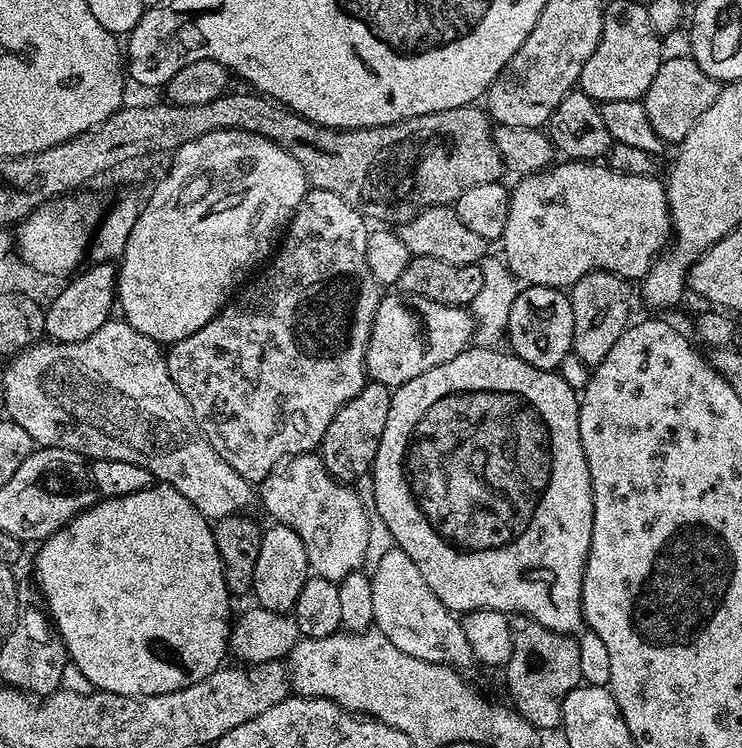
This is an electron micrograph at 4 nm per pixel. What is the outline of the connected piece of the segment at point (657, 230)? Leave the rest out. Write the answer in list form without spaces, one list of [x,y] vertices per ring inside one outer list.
[[[565,159],[563,162],[553,163],[550,170],[532,172],[528,176],[519,177],[515,182],[517,183],[516,188],[514,184],[511,189],[510,215],[506,218],[506,230],[502,237],[502,245],[504,244],[502,259],[507,264],[509,272],[521,285],[537,284],[538,286],[568,290],[571,289],[574,282],[578,282],[578,278],[597,270],[613,272],[623,276],[629,282],[640,282],[643,281],[645,274],[650,270],[653,260],[669,247],[670,237],[672,236],[672,219],[668,209],[668,189],[665,181],[656,176],[618,174],[604,162]]]

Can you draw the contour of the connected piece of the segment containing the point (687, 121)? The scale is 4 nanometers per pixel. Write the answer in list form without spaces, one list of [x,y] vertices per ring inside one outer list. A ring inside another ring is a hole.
[[[691,55],[661,59],[658,74],[654,74],[654,82],[650,82],[650,90],[646,90],[642,101],[646,118],[650,118],[650,126],[654,126],[661,142],[679,145],[686,134],[694,130],[694,122],[698,122],[698,118],[702,118],[702,114],[714,106],[714,98],[718,98],[720,89],[721,85],[710,78],[710,74],[706,74]]]

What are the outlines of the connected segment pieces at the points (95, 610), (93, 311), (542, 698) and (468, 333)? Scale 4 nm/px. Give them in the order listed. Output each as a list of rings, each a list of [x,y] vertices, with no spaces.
[[[160,482],[153,487],[138,490],[134,494],[126,494],[122,498],[97,499],[96,503],[90,505],[85,512],[78,514],[66,526],[62,526],[62,530],[58,530],[43,541],[39,548],[34,580],[38,585],[43,607],[56,626],[56,633],[66,646],[69,661],[92,683],[89,685],[93,689],[123,696],[157,696],[182,690],[186,686],[194,686],[194,682],[202,682],[202,678],[214,674],[225,663],[224,655],[227,657],[230,652],[228,647],[230,593],[222,570],[218,546],[214,546],[212,524],[208,517],[203,516],[186,497],[178,494],[178,490]]]
[[[109,261],[93,263],[88,270],[83,269],[45,307],[44,332],[55,343],[85,341],[95,330],[111,319],[111,310],[116,304],[115,288],[118,279],[117,267]]]
[[[512,614],[508,616],[512,635],[512,653],[503,669],[508,692],[512,695],[511,707],[519,712],[538,730],[561,727],[562,702],[566,694],[580,687],[580,645],[575,635],[555,632],[531,620],[529,616]]]
[[[395,295],[380,297],[364,359],[365,373],[390,390],[401,388],[406,382],[426,374],[426,370],[434,370],[434,366],[458,358],[458,354],[473,343],[474,333],[474,317],[467,307],[446,306],[421,296]]]

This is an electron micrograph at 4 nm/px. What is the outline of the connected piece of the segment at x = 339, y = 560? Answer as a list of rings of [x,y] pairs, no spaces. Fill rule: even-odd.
[[[305,454],[285,460],[279,470],[259,481],[258,500],[264,503],[265,510],[273,516],[275,523],[286,525],[302,538],[308,567],[315,575],[338,582],[346,578],[346,574],[365,567],[369,509],[358,498],[355,487],[332,477],[319,455]]]

